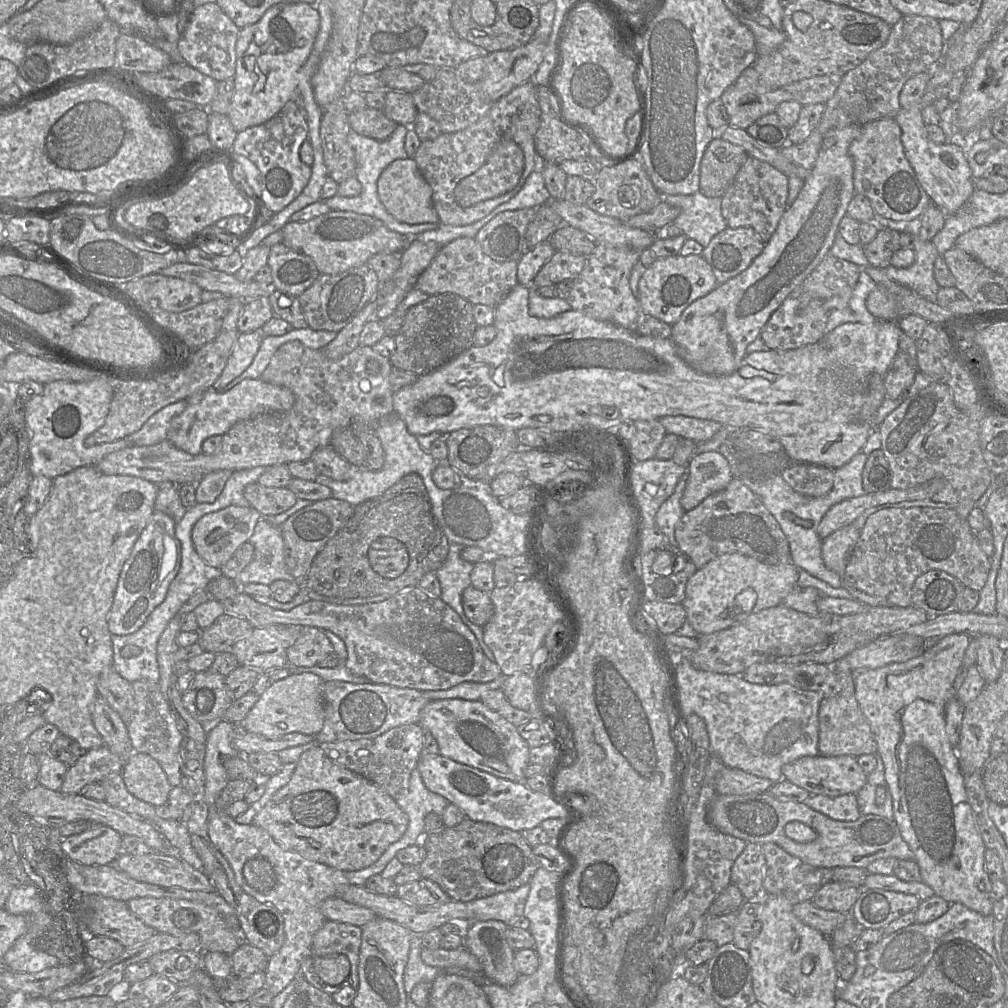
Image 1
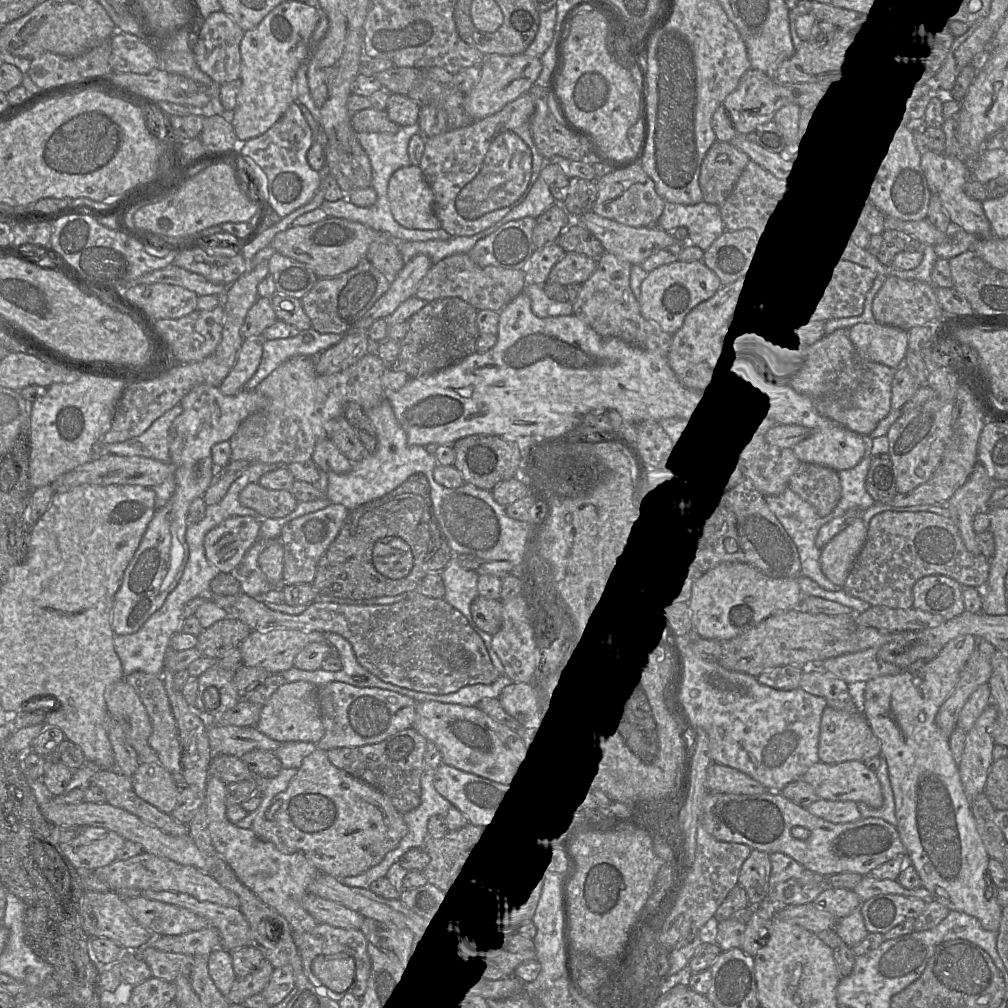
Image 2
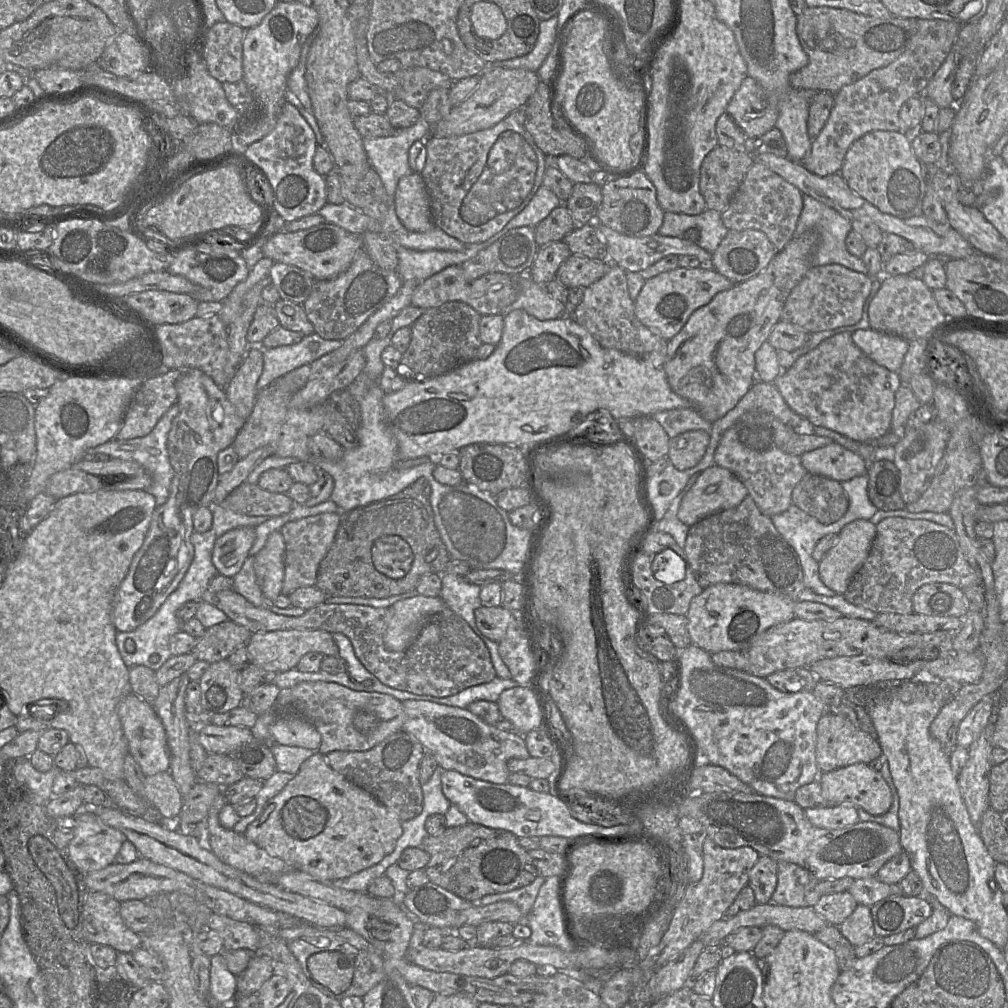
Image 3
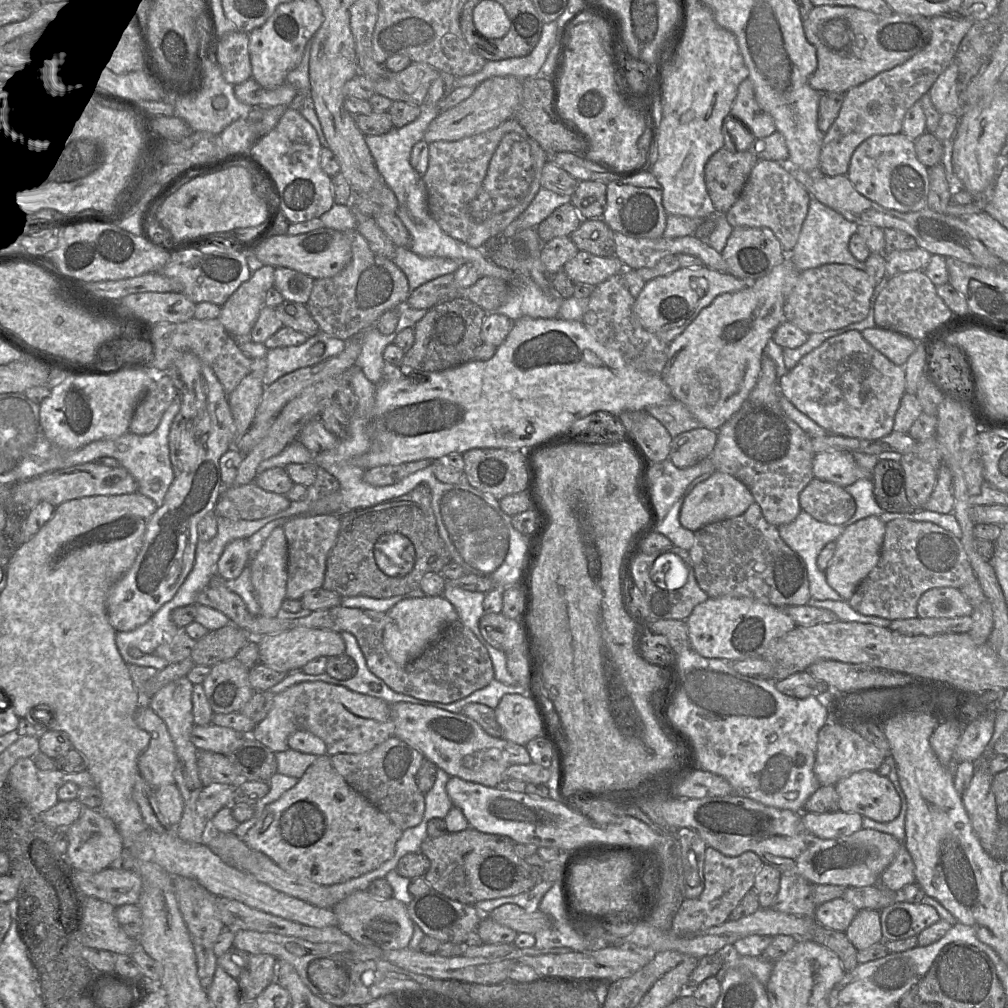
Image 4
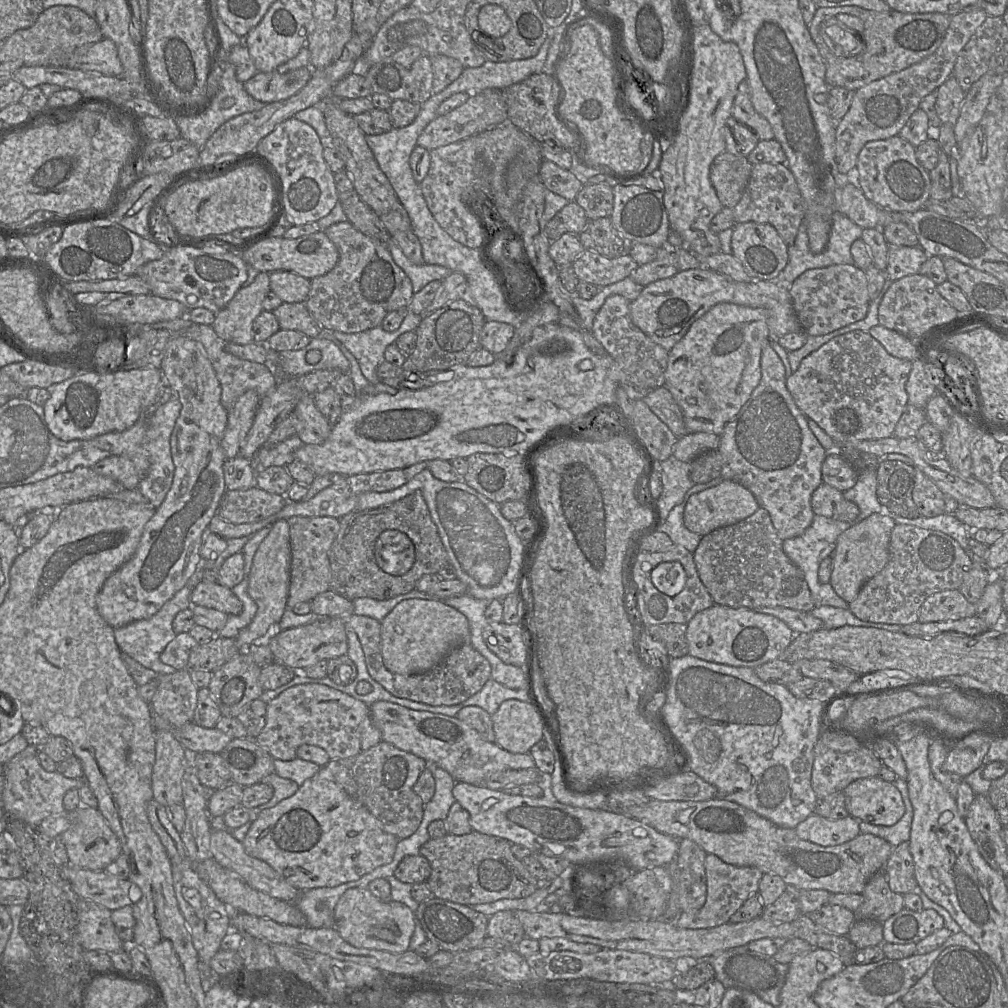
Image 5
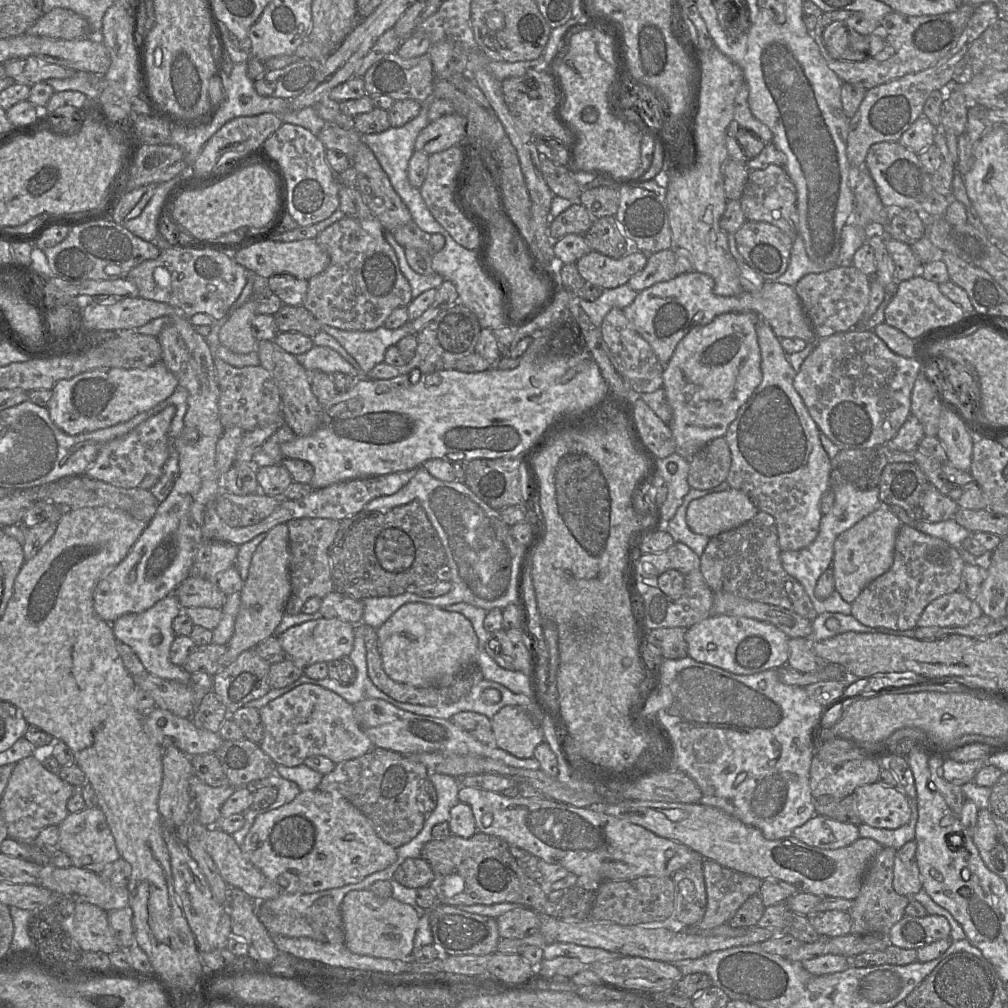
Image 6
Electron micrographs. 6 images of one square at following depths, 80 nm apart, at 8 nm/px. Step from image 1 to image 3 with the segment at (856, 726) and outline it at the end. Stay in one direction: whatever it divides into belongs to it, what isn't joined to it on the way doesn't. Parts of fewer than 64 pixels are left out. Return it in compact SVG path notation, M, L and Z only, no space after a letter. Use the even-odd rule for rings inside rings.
M824 713L816 729L816 763L820 773L856 763L869 764L882 755L878 739L858 729L842 715Z

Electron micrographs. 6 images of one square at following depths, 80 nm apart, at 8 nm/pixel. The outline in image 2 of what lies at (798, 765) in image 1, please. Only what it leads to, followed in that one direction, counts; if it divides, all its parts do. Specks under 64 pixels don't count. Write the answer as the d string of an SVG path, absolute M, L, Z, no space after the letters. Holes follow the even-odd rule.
M852 760L837 764L819 761L807 769L801 780L810 784L821 799L864 802L873 808L880 808L883 805L882 788L876 772L868 769L862 761Z

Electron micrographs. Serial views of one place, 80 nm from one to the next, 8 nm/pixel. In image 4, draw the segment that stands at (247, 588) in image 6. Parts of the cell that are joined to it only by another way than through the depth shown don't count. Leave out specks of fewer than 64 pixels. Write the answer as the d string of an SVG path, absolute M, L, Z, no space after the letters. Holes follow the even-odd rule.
M282 526L275 528L250 562L251 582L261 615L274 618L286 599L288 546Z

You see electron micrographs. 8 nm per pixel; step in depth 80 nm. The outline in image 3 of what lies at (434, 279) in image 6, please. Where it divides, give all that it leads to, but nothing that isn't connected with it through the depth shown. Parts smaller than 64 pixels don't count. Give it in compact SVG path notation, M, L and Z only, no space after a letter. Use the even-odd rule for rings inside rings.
M485 243L467 244L463 251L416 251L399 244L395 244L394 247L398 255L397 272L403 282L423 282L449 266L462 265L483 250Z

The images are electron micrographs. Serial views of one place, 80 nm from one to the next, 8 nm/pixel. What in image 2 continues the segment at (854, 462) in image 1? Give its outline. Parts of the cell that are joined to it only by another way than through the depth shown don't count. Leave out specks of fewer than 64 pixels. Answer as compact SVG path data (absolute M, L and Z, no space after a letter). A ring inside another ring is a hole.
M865 456L853 468L837 472L841 485L841 499L830 513L830 521L842 516L851 508L866 510L874 505L875 501L865 489L865 479L872 457L874 456Z

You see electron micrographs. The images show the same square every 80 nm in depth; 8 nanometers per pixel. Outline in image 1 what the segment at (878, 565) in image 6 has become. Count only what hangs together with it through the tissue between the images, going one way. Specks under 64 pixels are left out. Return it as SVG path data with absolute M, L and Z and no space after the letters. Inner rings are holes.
M854 525L844 526L822 542L822 558L825 566L837 573L843 580L847 561L860 536Z

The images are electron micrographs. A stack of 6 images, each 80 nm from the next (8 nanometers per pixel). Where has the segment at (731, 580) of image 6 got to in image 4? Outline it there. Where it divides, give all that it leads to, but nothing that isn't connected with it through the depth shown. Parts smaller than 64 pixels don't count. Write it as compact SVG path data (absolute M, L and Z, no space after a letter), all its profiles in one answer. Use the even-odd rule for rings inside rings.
M756 502L742 515L708 524L694 534L694 543L688 552L696 580L709 598L749 598L776 607L807 605L812 598L804 561L782 540L778 528L766 521Z

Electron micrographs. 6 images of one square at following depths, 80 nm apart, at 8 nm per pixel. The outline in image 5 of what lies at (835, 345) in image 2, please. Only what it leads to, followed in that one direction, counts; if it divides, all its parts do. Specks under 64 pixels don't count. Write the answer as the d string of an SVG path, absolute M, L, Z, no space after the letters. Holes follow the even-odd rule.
M855 330L832 338L827 343L823 344L819 349L806 356L801 361L799 368L787 378L786 387L793 397L795 404L803 412L803 414L807 418L815 421L817 425L835 441L836 444L859 442L861 440L882 439L890 437L894 434L896 424L908 405L908 394L906 392L905 385L912 368L912 362L913 361L903 360L891 356L868 332Z

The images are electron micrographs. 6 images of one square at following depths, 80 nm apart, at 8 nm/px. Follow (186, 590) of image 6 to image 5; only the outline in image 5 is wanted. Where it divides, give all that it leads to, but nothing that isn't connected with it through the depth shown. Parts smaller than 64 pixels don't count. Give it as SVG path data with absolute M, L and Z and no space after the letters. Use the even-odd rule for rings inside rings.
M202 580L191 593L192 605L213 608L228 615L239 615L243 610L242 602L232 590L220 583Z

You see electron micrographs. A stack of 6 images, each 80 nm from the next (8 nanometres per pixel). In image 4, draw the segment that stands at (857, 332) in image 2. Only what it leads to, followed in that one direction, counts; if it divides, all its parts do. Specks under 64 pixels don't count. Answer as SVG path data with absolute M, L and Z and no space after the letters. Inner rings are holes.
M877 326L865 329L861 334L873 348L897 366L905 365L917 348L918 341Z

